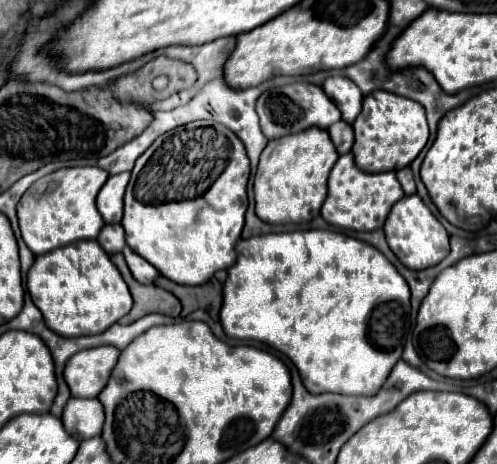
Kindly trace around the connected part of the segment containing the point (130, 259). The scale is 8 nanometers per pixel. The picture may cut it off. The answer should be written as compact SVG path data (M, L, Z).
M124 246L122 254L124 254L124 258L126 258L126 264L128 264L132 276L134 276L138 282L142 282L142 284L152 284L152 282L158 278L158 270L156 270L152 264L148 264L144 258L140 258L140 256L138 256L134 250L130 250L128 246Z

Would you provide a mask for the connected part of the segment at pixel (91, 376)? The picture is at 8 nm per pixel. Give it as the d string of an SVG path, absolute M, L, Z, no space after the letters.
M98 346L76 352L64 368L64 380L74 398L96 398L96 394L106 386L106 378L118 360L120 350L114 346Z

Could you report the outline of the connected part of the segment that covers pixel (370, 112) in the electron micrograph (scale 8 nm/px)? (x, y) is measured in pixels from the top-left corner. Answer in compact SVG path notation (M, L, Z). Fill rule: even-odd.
M376 90L364 98L362 112L352 126L356 134L352 154L358 168L364 172L388 172L406 168L428 142L424 108L414 100L402 98L386 90Z

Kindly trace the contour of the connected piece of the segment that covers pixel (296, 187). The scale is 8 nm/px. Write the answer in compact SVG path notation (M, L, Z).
M306 128L298 134L270 140L260 156L258 172L254 178L258 218L266 224L284 224L312 220L318 216L326 198L328 174L338 156L340 154L334 150L328 132L322 128Z

